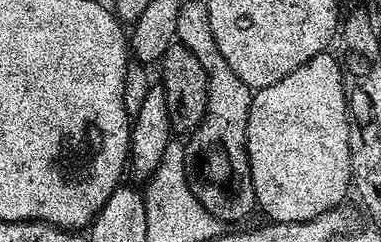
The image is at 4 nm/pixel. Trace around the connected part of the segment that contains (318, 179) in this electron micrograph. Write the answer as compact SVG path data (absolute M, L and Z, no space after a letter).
M330 54L312 58L304 66L292 70L280 82L257 89L250 102L246 131L246 153L250 159L250 177L254 183L254 199L271 221L304 223L343 203L342 195L351 183L350 137L346 92L342 85L342 66Z

